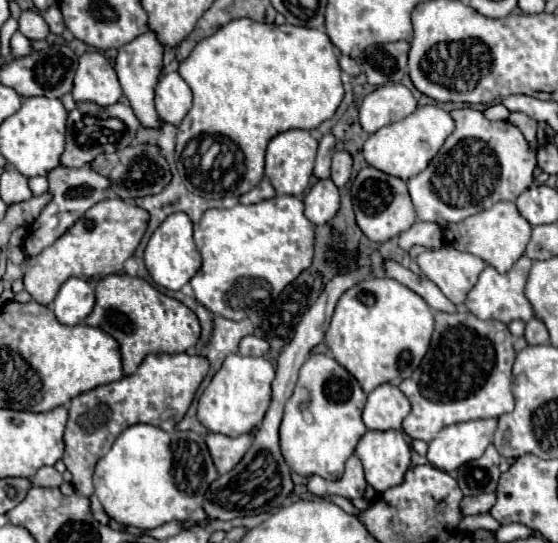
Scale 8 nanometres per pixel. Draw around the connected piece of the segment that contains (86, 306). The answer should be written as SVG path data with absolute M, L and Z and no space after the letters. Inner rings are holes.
M70 277L52 301L56 319L64 325L78 325L84 321L94 307L94 289L88 281Z

